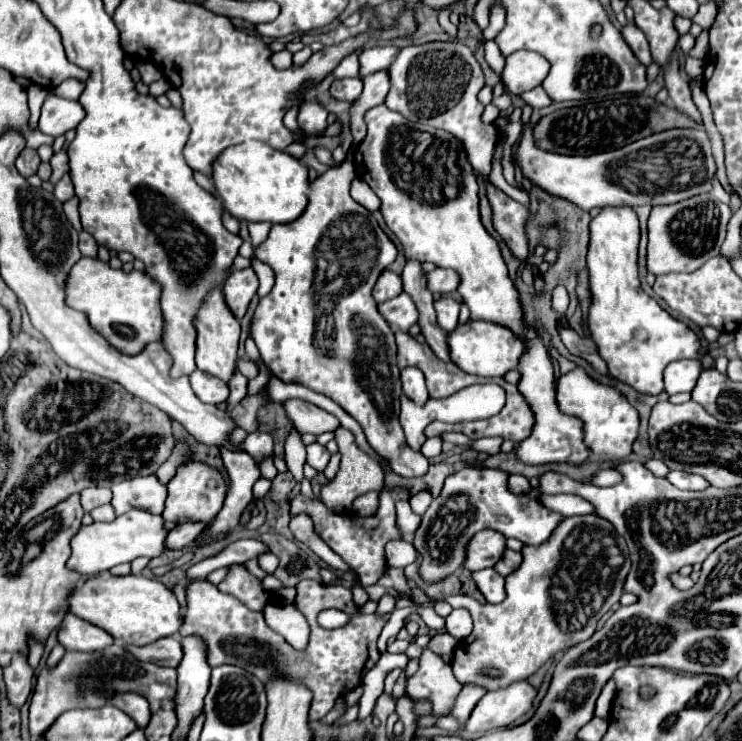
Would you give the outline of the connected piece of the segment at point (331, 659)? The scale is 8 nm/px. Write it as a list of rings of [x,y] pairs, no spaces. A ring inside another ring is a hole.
[[[304,579],[296,585],[296,607],[304,613],[306,621],[310,623],[310,641],[304,651],[296,651],[286,643],[282,635],[272,631],[262,613],[248,611],[236,597],[218,591],[210,581],[192,581],[186,587],[186,619],[180,629],[180,637],[196,635],[206,645],[206,657],[208,665],[236,665],[244,667],[246,671],[254,673],[262,683],[272,679],[274,675],[288,675],[298,683],[304,683],[312,693],[312,705],[310,705],[310,721],[320,721],[332,707],[334,701],[354,687],[358,687],[364,679],[364,675],[376,665],[380,659],[380,651],[376,647],[378,635],[388,621],[390,615],[378,617],[374,615],[358,615],[358,607],[352,603],[352,591],[342,585],[322,585],[312,579]],[[324,609],[340,609],[348,613],[352,619],[342,629],[322,629],[316,621],[318,613]]]

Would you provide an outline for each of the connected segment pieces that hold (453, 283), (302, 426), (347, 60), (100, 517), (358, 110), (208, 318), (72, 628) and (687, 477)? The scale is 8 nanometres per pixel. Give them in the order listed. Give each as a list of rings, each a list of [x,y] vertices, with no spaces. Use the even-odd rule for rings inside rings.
[[[434,269],[428,273],[428,289],[432,293],[452,293],[460,285],[460,277],[452,269]]]
[[[290,399],[284,403],[286,411],[288,411],[288,417],[292,419],[294,427],[300,431],[300,433],[312,433],[312,435],[322,435],[326,431],[336,431],[340,427],[338,419],[308,403],[308,401],[302,401],[302,399]]]
[[[350,53],[348,57],[344,57],[340,61],[340,65],[332,71],[338,79],[340,77],[358,77],[360,71],[360,61],[358,61],[358,53]]]
[[[102,505],[102,507],[98,507],[98,509],[94,509],[94,511],[90,511],[90,515],[92,515],[92,519],[94,521],[114,521],[114,509],[112,509],[112,505]]]
[[[386,71],[372,73],[372,75],[364,77],[362,81],[364,81],[364,91],[360,93],[360,97],[350,107],[350,131],[354,135],[356,145],[366,137],[364,113],[376,105],[382,105],[386,95],[388,95],[388,89],[390,89],[390,81],[388,81]]]
[[[220,287],[212,289],[212,293],[204,297],[204,305],[200,305],[194,325],[196,325],[196,365],[198,369],[216,375],[222,381],[230,381],[236,369],[240,321],[232,311],[228,311],[228,305],[224,301],[224,293]]]
[[[68,613],[60,625],[58,641],[72,651],[96,651],[112,645],[112,635],[104,629]]]
[[[670,471],[666,475],[666,479],[678,487],[678,489],[688,489],[688,491],[698,491],[698,489],[706,489],[708,481],[696,473],[684,473],[684,471]]]

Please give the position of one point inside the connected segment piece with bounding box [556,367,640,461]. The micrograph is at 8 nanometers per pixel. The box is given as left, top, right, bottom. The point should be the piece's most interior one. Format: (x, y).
(611, 424)

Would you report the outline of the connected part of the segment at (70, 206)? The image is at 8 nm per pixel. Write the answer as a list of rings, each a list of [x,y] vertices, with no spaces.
[[[72,197],[70,201],[66,201],[66,203],[64,203],[64,213],[66,213],[68,221],[74,225],[74,229],[76,229],[76,231],[80,231],[80,229],[82,229],[82,227],[80,227],[80,219],[78,219],[78,205],[78,197]]]

